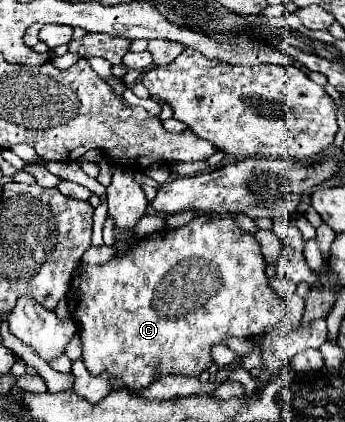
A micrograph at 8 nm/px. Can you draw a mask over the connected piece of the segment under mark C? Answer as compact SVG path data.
M195 215L193 221L185 227L179 229L161 229L145 239L141 239L133 251L129 251L125 257L111 259L109 263L101 267L85 265L79 263L75 269L67 301L69 301L69 311L73 321L79 325L79 337L83 341L83 363L91 375L101 375L103 371L109 373L111 387L121 387L129 391L143 391L147 389L155 379L161 375L185 375L185 377L199 377L205 369L211 367L211 347L223 343L229 337L239 337L239 339L249 339L249 337L259 337L279 325L283 315L287 313L285 301L269 287L269 279L265 275L265 259L261 255L259 243L251 233L245 233L243 229L237 227L233 217L211 217L211 215Z

